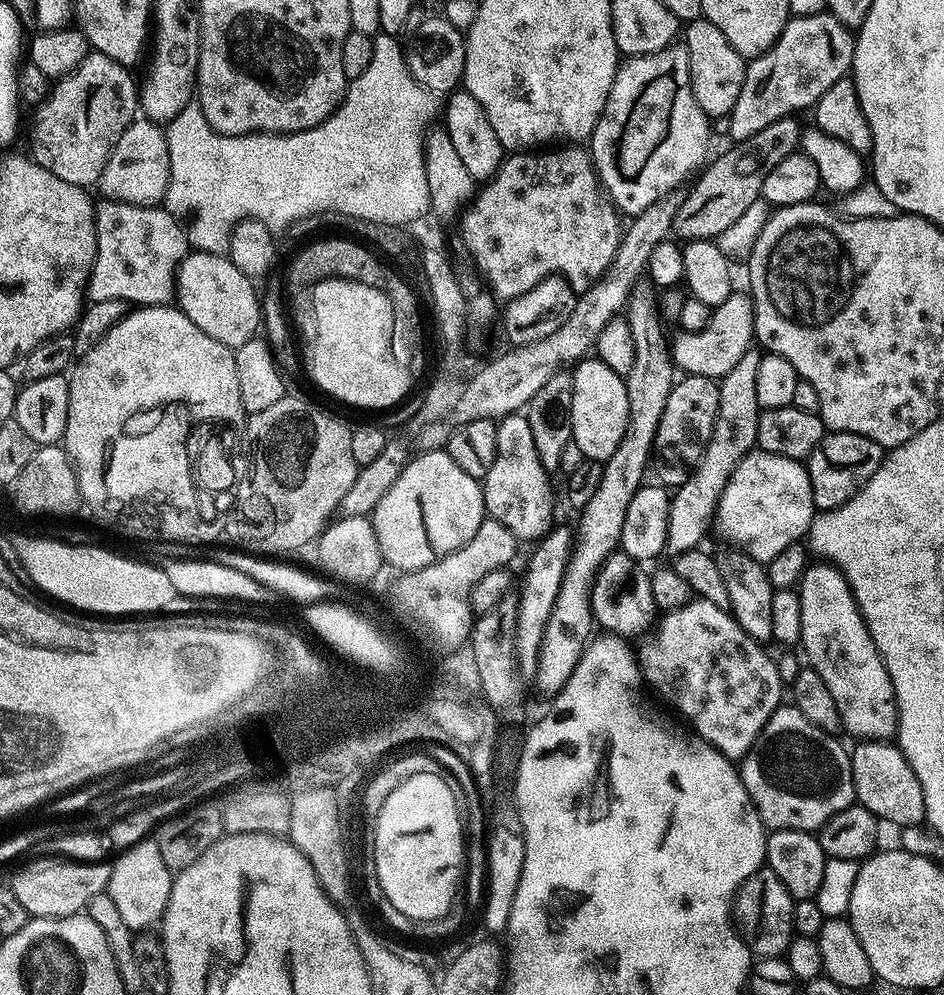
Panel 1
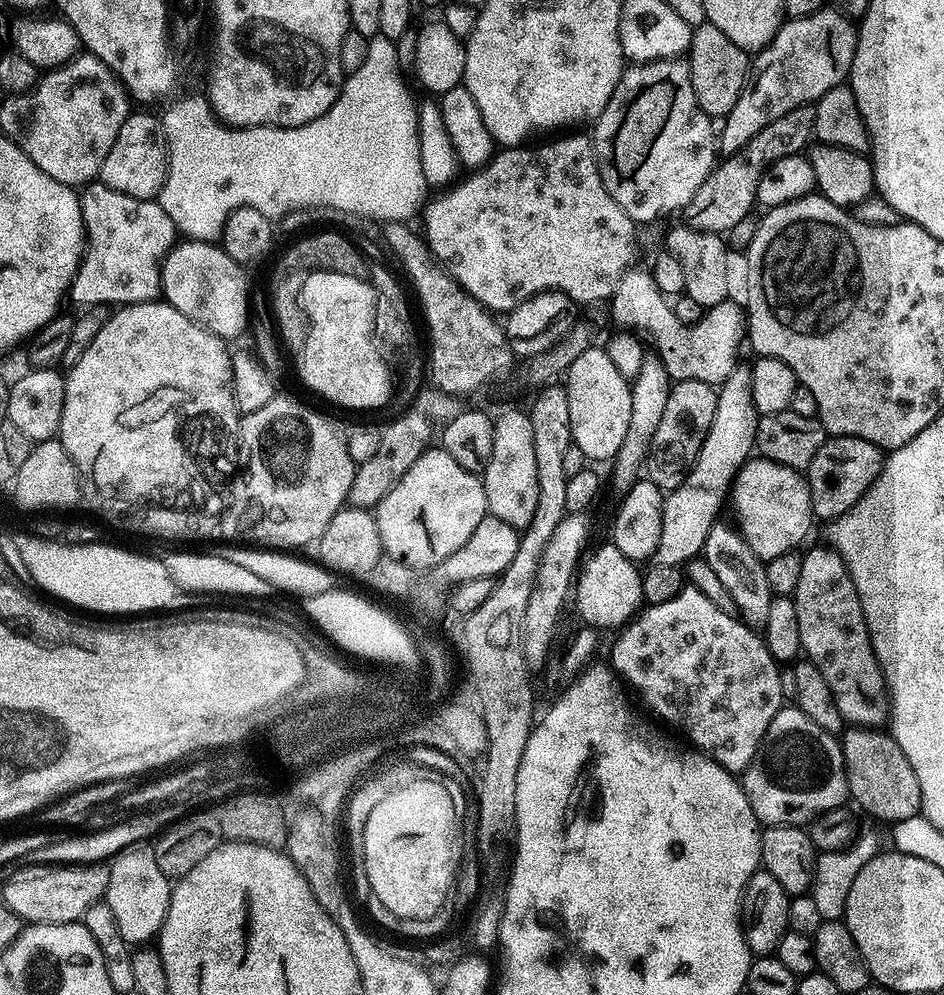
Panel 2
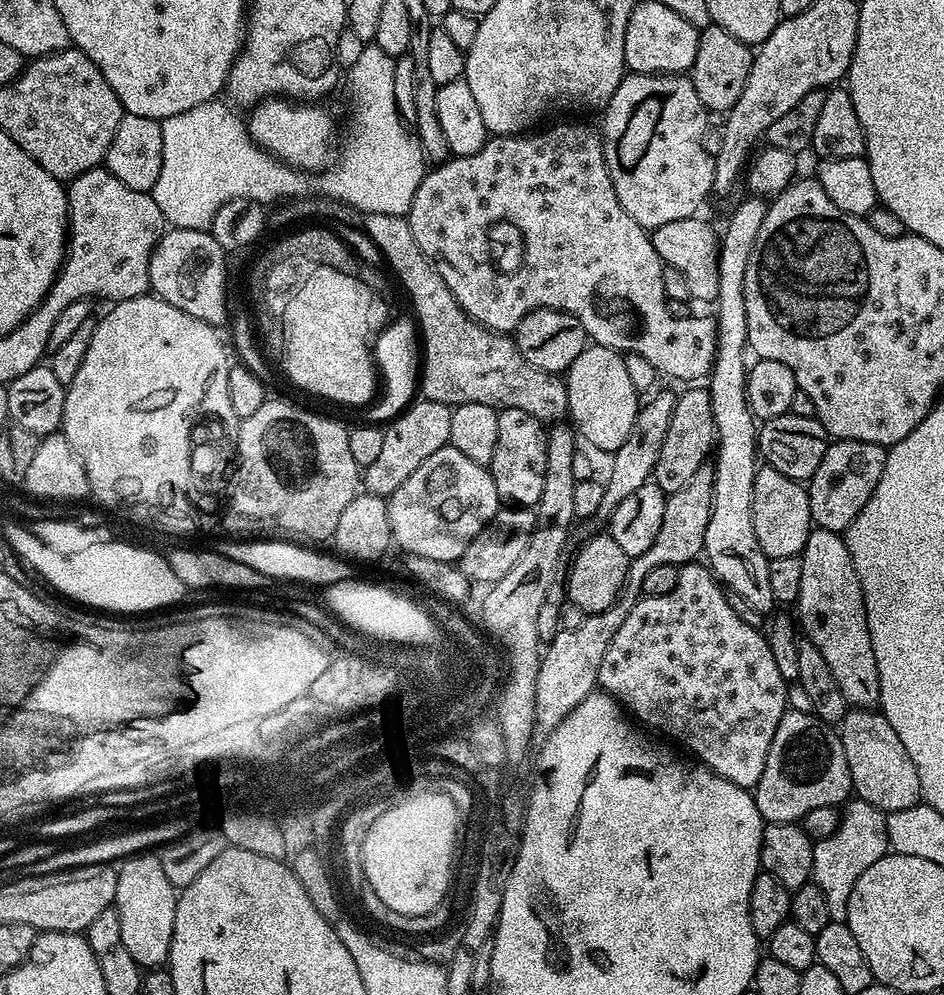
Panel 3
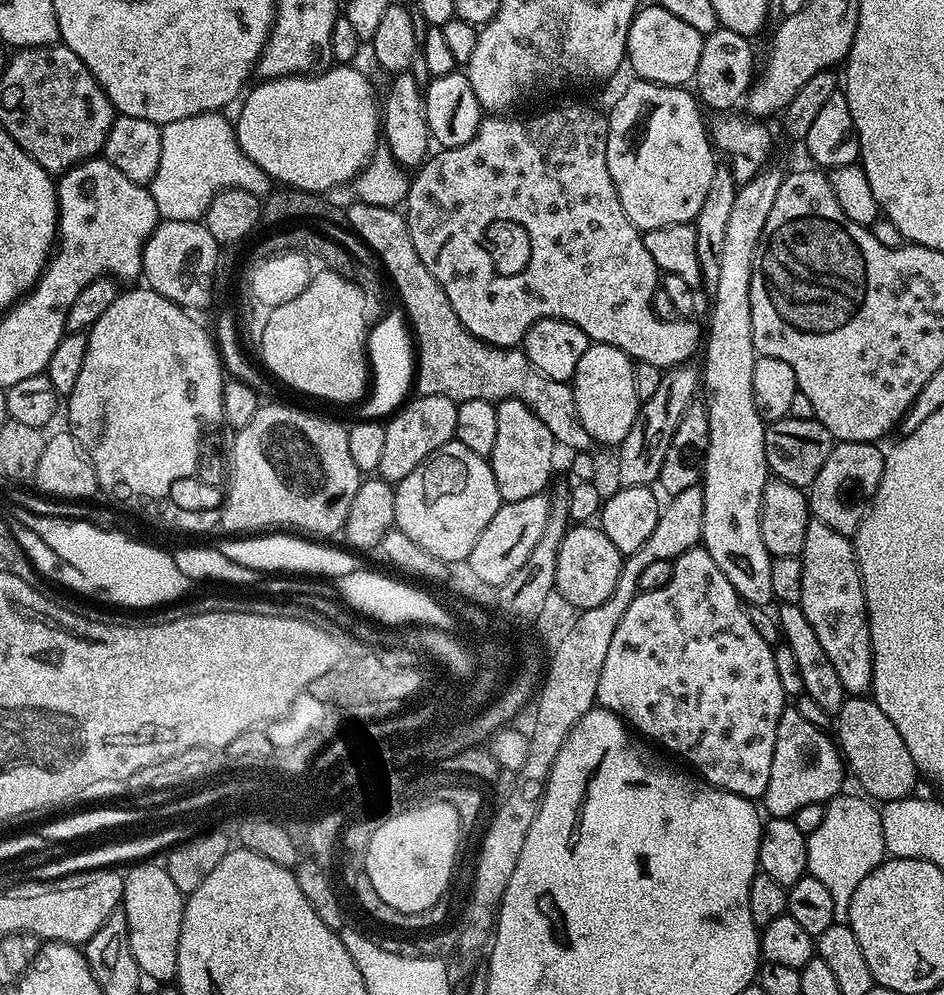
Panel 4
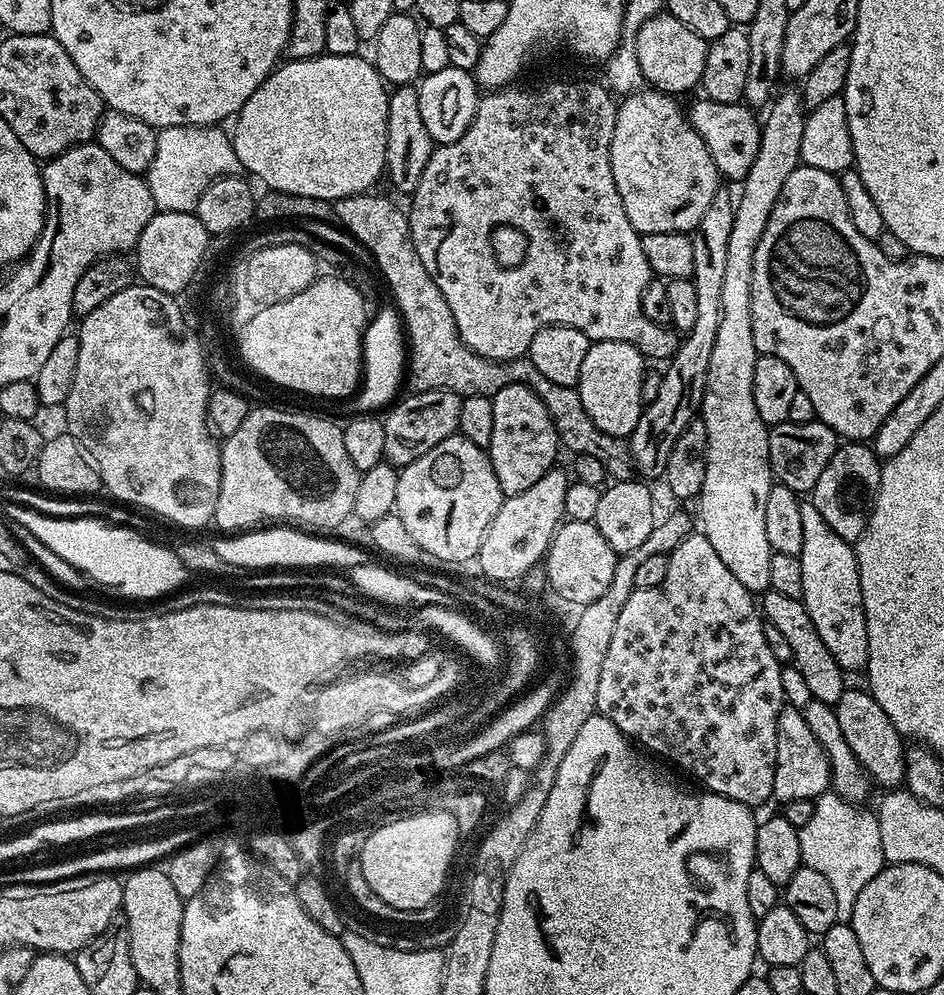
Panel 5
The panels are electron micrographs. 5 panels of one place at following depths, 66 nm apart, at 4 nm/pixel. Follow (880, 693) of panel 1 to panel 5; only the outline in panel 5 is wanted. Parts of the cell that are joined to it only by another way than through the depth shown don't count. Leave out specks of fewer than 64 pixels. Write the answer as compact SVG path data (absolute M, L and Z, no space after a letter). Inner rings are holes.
M802 503L802 594L806 614L818 630L818 638L830 650L834 662L845 673L852 674L868 666L868 639L866 638L866 614L862 606L862 586L858 574L855 547L849 541L838 538L830 526L826 526L822 514L812 503Z

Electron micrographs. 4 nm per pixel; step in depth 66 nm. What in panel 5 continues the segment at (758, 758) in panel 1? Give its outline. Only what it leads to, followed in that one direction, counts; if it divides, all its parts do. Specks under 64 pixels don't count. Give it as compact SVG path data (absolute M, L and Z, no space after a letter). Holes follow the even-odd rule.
M785 707L778 714L778 750L774 766L773 797L780 802L806 798L815 800L817 796L829 791L831 770L828 765L826 750L819 745L810 732L801 709Z

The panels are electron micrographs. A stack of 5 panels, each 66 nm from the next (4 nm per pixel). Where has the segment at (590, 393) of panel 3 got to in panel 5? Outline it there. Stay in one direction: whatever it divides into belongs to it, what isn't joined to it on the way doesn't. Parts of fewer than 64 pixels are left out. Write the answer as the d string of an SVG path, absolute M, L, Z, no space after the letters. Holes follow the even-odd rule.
M598 340L589 343L586 358L582 361L582 374L575 390L582 398L582 410L602 430L611 436L632 435L638 426L640 413L644 411L644 373L646 357L630 342L610 342Z

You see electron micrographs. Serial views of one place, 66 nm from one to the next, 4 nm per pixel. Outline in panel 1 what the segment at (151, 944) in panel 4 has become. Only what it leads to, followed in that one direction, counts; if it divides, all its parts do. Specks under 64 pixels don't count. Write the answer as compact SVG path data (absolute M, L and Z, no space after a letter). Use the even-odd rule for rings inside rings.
M147 838L137 844L130 845L119 853L116 861L111 861L112 873L108 879L107 894L114 898L114 906L118 906L118 914L122 914L122 922L131 930L148 930L152 923L163 917L174 873L162 862L162 853L158 851L155 839Z

